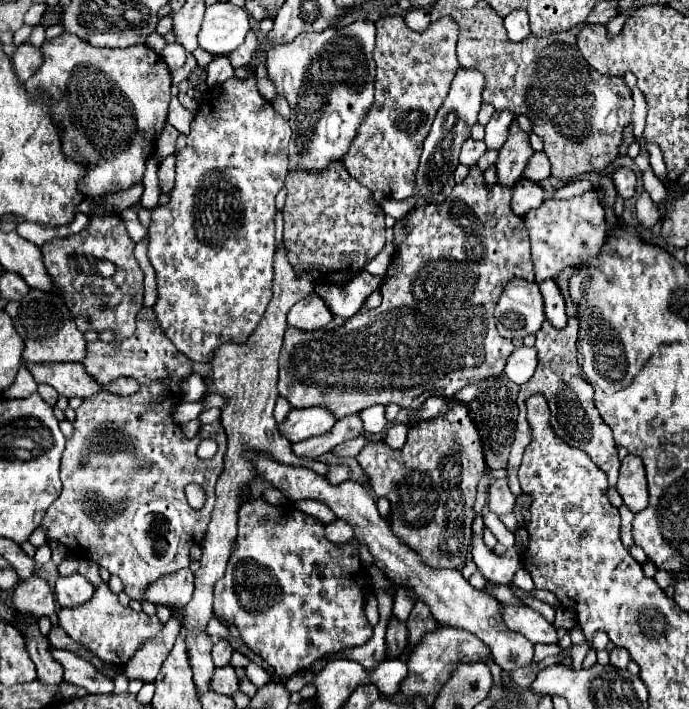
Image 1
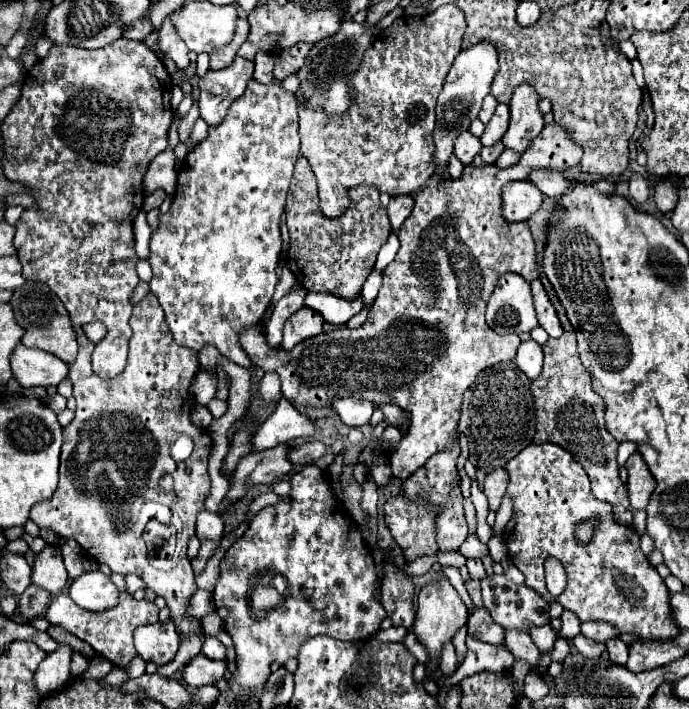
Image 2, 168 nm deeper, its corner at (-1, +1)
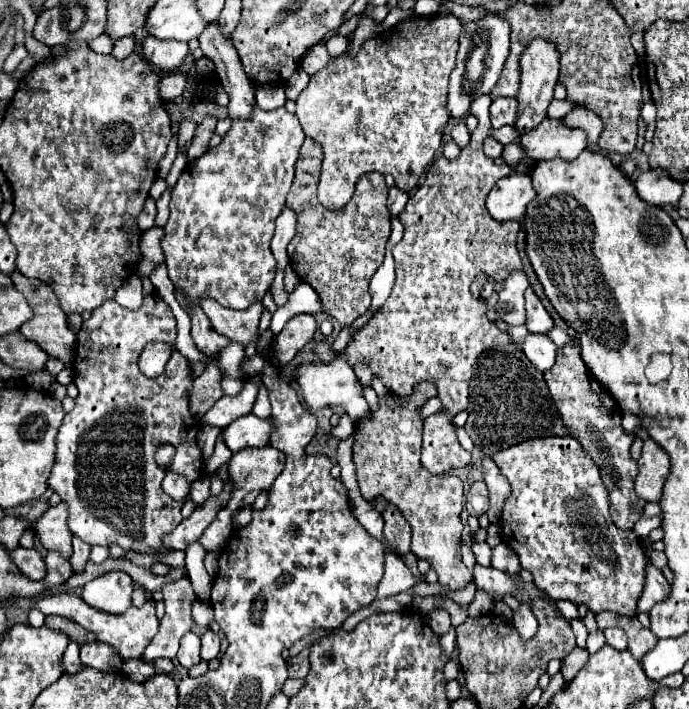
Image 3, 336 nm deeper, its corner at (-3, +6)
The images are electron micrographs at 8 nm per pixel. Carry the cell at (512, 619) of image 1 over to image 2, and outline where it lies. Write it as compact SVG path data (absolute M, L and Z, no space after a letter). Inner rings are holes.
M494 574L492 578L482 580L482 598L484 598L484 608L492 614L492 620L506 630L512 628L512 630L530 632L530 628L550 624L548 602L538 592L534 592L532 588L518 586L512 580L508 580L504 574L502 576Z

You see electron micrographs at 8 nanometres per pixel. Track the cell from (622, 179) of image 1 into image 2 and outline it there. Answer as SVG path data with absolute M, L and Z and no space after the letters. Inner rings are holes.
M634 172L634 174L630 176L628 188L630 188L630 196L632 196L638 204L646 202L646 198L648 198L648 194L650 194L650 186L648 186L648 180L646 180L642 174L636 174L636 172Z

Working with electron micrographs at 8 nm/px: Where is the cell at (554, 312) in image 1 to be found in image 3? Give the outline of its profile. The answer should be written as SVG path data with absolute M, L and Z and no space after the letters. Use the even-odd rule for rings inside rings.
M532 287L526 289L526 327L528 333L548 333L554 327L552 317L544 309L542 301L536 297Z

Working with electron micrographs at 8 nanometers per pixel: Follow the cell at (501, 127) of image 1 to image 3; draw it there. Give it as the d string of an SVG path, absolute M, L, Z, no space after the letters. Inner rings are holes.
M498 97L490 105L490 121L494 129L500 129L504 125L514 125L514 117L518 117L516 111L518 101L514 97Z

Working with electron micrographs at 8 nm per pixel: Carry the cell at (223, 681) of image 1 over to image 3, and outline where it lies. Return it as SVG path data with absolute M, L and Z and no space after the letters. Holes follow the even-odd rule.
M188 631L180 639L180 649L178 649L178 661L182 667L190 669L200 663L200 637L194 631Z

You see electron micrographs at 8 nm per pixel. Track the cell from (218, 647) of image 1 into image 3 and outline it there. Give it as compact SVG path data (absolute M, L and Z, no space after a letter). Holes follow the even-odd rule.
M208 629L208 631L202 635L200 657L202 657L204 661L210 661L210 659L218 657L218 653L220 653L220 637L218 637L214 631Z

